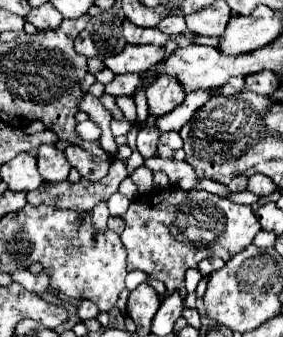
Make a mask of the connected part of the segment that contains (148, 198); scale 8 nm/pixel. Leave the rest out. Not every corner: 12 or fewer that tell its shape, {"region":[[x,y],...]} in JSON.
{"region":[[173,185],[123,215],[127,271],[183,299],[187,269],[261,231],[249,205]]}

